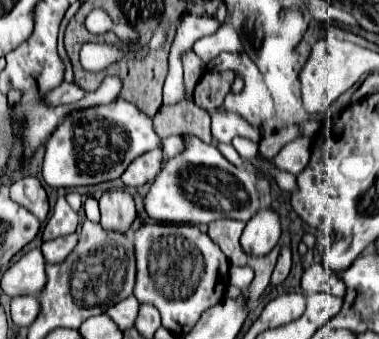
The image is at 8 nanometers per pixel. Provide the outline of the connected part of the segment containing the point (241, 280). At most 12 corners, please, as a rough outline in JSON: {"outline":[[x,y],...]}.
{"outline":[[231,266],[229,281],[245,291],[255,271],[249,266]]}

